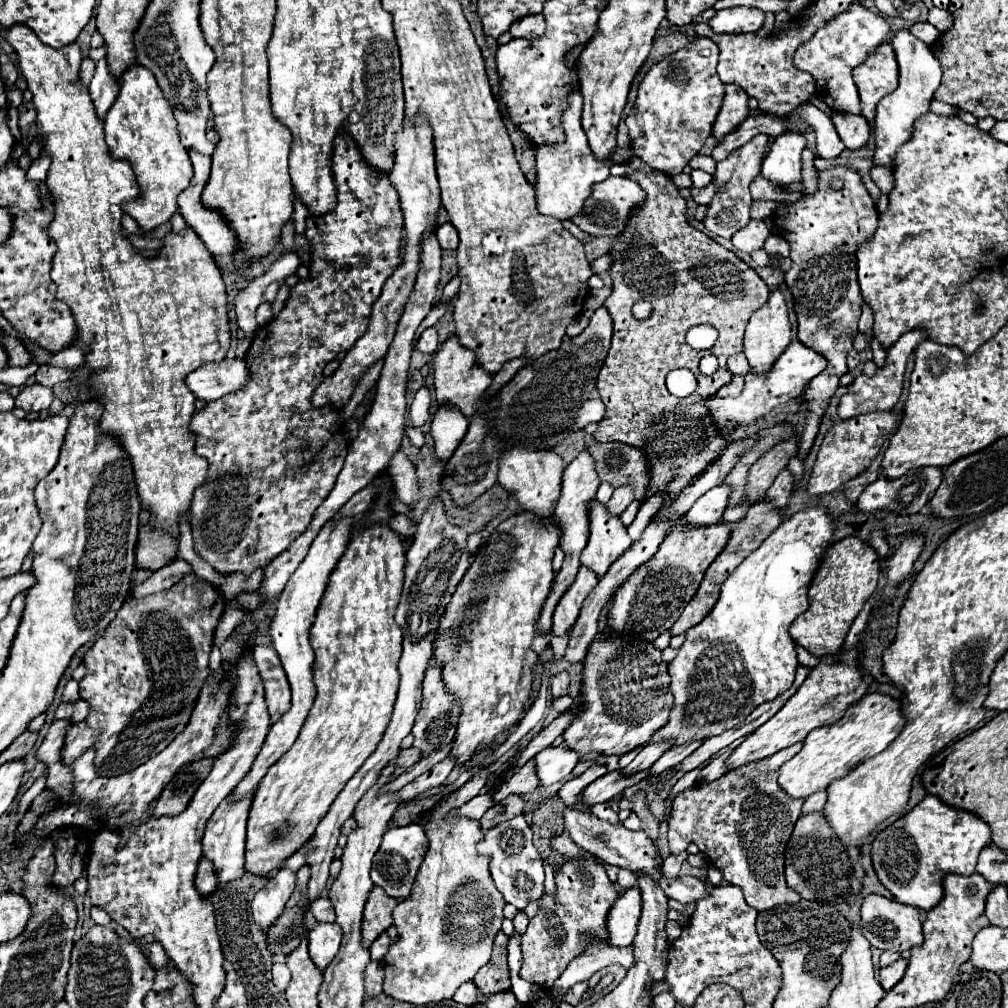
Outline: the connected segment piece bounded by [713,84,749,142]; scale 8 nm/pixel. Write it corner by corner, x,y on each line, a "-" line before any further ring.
725,86
727,94
725,94
725,102
721,106
721,114
717,116
717,122
713,126
713,136
717,138
717,142
721,142
727,134
731,134
733,130
737,130
737,126
749,116
749,108
747,108
747,100
749,96
737,88
737,86

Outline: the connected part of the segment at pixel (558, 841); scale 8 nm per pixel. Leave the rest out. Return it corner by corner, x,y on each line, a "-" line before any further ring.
553,836
553,838
551,838
551,848
557,850
559,854
563,854
563,856
569,856
569,858
575,858
575,856
585,854
585,852
583,852
571,838
567,838
567,836

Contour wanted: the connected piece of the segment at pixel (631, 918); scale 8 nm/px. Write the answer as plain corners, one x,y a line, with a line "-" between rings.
635,886
625,890
621,898
613,904
609,912
609,944
611,946
631,946
637,934
637,924
641,918
641,890

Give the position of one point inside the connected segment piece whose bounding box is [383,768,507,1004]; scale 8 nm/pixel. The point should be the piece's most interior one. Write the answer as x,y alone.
454,887

